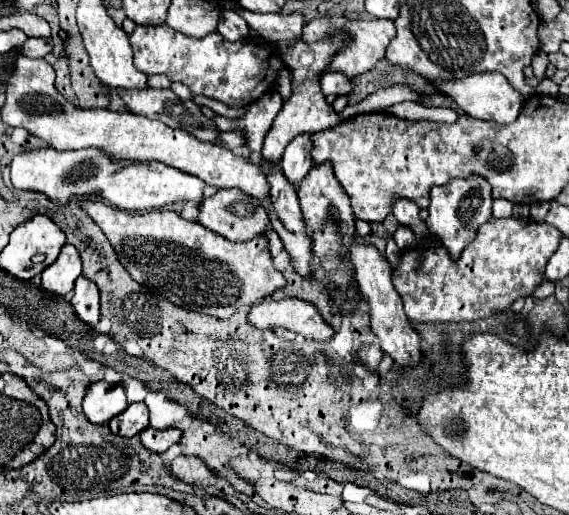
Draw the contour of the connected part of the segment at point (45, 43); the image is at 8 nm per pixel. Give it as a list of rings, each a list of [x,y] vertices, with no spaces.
[[[26,38],[26,42],[20,46],[20,52],[28,58],[44,58],[52,52],[52,40],[50,38]]]

